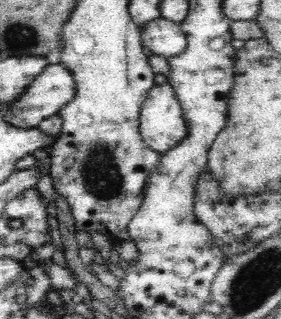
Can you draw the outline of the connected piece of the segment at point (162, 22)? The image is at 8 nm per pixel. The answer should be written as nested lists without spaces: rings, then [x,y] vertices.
[[[164,18],[152,20],[141,28],[142,43],[148,54],[176,56],[182,54],[188,46],[186,32],[178,23]]]

